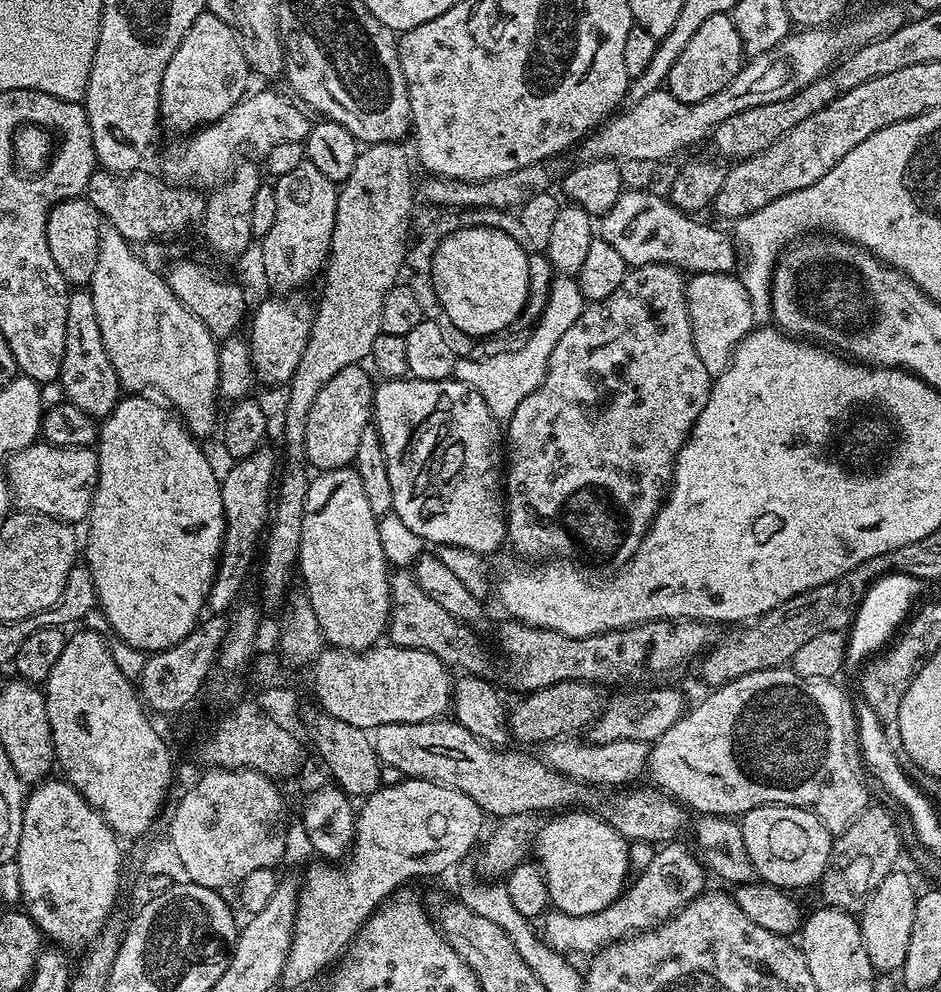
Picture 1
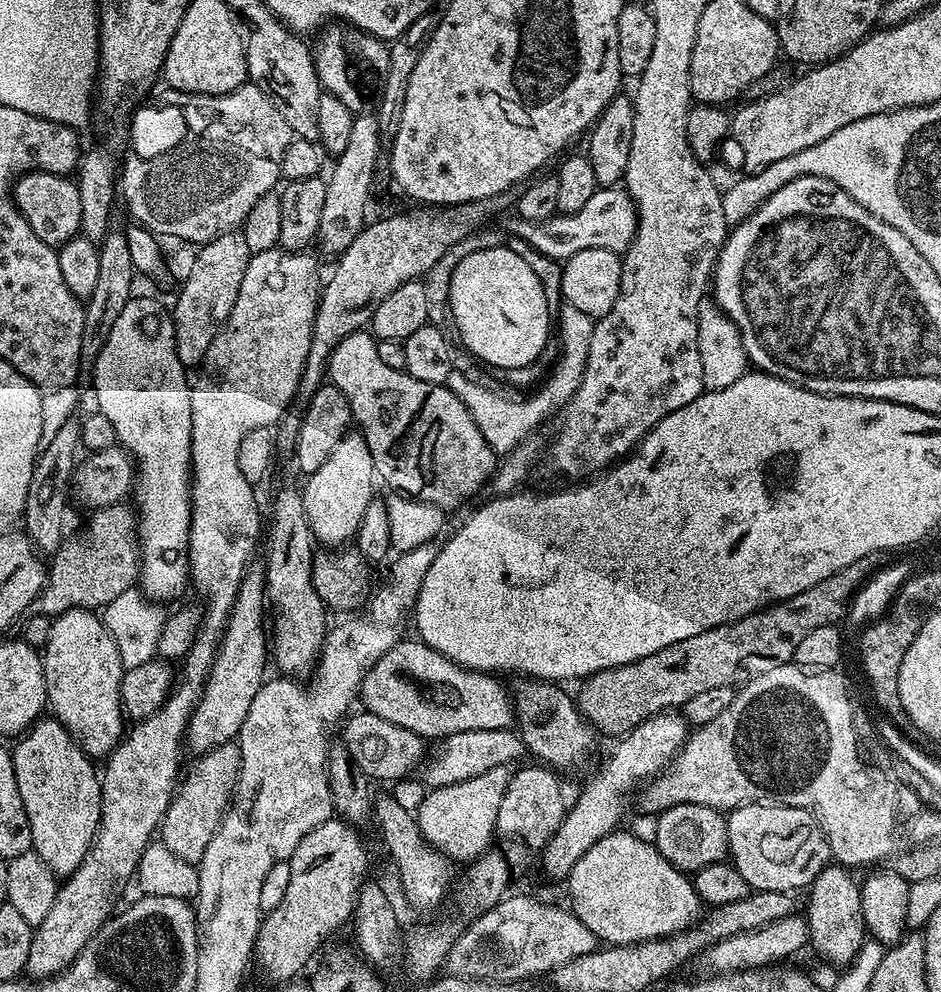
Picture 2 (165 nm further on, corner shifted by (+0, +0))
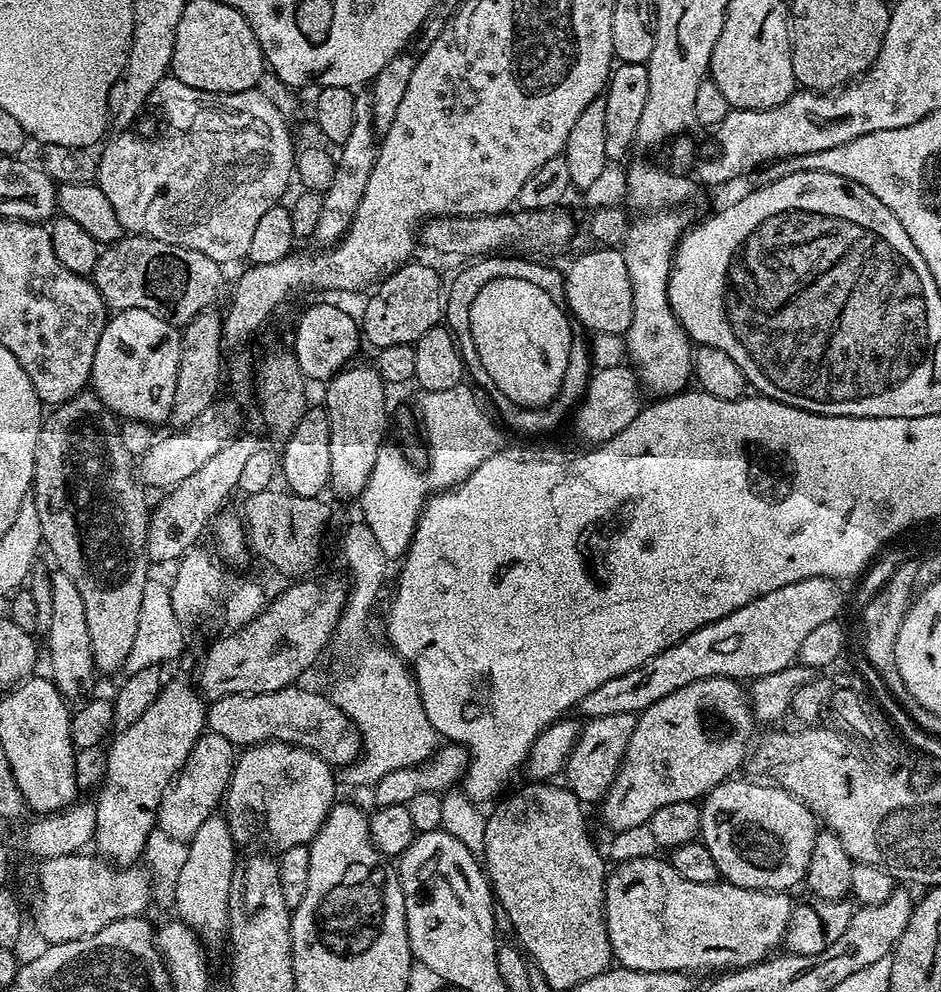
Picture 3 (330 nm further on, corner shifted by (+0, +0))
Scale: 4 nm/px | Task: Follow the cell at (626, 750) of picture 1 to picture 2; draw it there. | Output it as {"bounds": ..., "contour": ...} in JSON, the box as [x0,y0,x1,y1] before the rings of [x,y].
{"bounds":[422,728,526,789],"contour":[[[512,728],[466,730],[462,734],[443,737],[438,747],[440,749],[433,756],[431,753],[422,764],[422,780],[429,789],[466,782],[466,778],[478,778],[478,774],[486,774],[486,770],[494,770],[499,764],[515,765],[515,760],[526,752],[524,741]]]}

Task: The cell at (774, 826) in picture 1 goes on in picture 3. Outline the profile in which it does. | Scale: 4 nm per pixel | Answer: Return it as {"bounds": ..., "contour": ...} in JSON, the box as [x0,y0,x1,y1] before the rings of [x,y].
{"bounds":[699,778,818,892],"contour":[[[729,778],[703,797],[699,839],[710,850],[710,858],[718,862],[720,875],[727,883],[765,892],[792,890],[808,875],[818,821],[785,788],[740,779]]]}

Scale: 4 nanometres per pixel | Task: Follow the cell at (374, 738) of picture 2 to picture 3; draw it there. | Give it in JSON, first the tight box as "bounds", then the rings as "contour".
{"bounds":[206,686,361,766],"contour":[[[291,686],[274,690],[272,693],[238,693],[229,697],[211,701],[206,708],[206,728],[214,734],[222,734],[233,746],[251,746],[263,744],[270,740],[282,740],[290,744],[299,744],[301,748],[310,748],[317,752],[327,764],[333,766],[349,766],[361,758],[361,739],[356,726],[346,713],[342,713],[338,706],[327,695],[319,696],[316,692],[307,692],[301,686]]]}

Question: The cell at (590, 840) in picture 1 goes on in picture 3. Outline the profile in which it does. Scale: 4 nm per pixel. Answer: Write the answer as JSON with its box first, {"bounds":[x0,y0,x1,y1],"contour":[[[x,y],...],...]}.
{"bounds":[604,855,794,974],"contour":[[[659,855],[634,858],[624,863],[617,863],[612,872],[607,873],[604,882],[604,925],[608,928],[608,941],[612,947],[612,955],[615,963],[621,968],[629,968],[635,972],[686,972],[696,974],[699,968],[720,968],[716,970],[735,970],[737,968],[748,968],[752,964],[758,964],[772,950],[775,943],[778,944],[784,937],[788,923],[792,917],[794,900],[791,900],[787,891],[765,892],[759,888],[743,888],[737,884],[717,882],[714,884],[703,884],[702,882],[690,882],[682,878],[678,870],[667,859],[659,860]]]}

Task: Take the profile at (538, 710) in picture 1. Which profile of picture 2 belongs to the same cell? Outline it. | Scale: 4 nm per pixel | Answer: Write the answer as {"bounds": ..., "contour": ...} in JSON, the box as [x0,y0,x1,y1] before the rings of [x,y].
{"bounds":[579,552,884,738],"contour":[[[883,552],[866,554],[866,558],[850,562],[850,566],[838,570],[838,574],[822,578],[822,582],[810,586],[810,590],[802,590],[802,594],[794,594],[789,600],[781,600],[733,624],[723,624],[694,638],[674,642],[674,646],[666,646],[666,650],[658,650],[658,654],[650,654],[637,664],[595,672],[579,685],[579,710],[601,737],[619,738],[651,716],[679,709],[705,690],[740,686],[749,679],[750,673],[759,674],[779,664],[793,663],[798,642],[802,642],[810,630],[818,630],[818,626],[839,625],[847,617],[856,593],[880,571],[884,561]]]}

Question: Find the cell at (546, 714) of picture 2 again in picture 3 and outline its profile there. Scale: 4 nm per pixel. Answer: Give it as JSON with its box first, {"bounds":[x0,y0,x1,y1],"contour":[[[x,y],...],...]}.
{"bounds":[562,713,637,805],"contour":[[[637,713],[606,714],[606,718],[588,720],[581,727],[576,744],[568,756],[562,771],[567,788],[585,805],[595,805],[608,795],[616,772],[624,763],[624,755],[630,746],[630,734],[634,734]]]}

